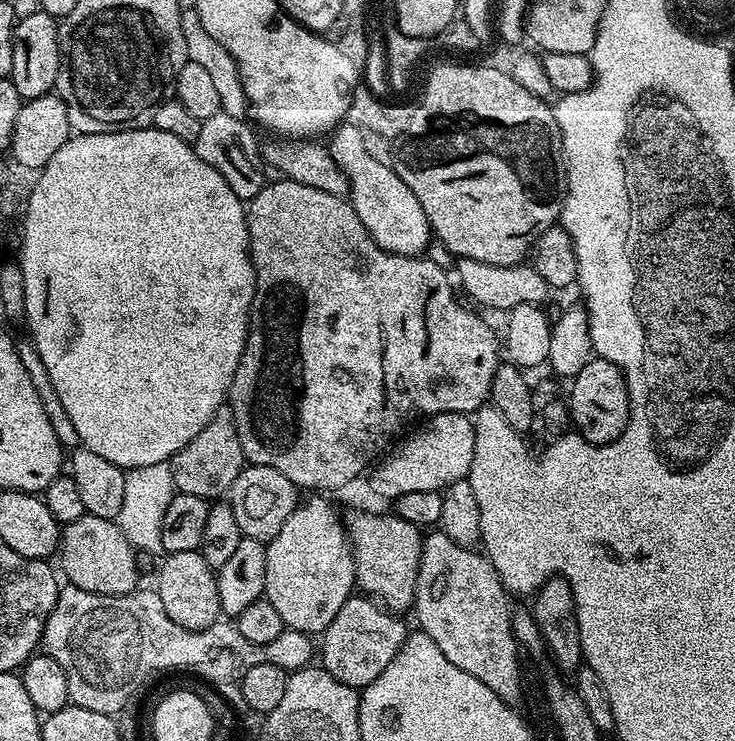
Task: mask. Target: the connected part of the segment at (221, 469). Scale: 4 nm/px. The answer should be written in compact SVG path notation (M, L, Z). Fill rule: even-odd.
M221 406L214 418L210 418L210 422L206 422L206 426L202 426L202 430L198 430L198 434L194 434L194 438L190 438L186 446L182 446L182 450L174 453L170 463L172 481L177 492L194 494L209 502L223 497L220 496L223 492L224 495L231 493L234 478L238 478L238 474L246 466L231 407Z

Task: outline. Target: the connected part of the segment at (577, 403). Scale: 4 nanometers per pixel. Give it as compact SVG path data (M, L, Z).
M593 358L586 366L582 366L582 370L578 373L577 376L571 381L572 384L572 397L567 397L566 403L569 408L572 410L572 423L574 425L575 431L580 431L586 439L589 440L589 445L599 446L602 444L612 444L621 434L628 428L628 383L624 380L624 374L620 371L618 366L614 366L609 360L602 360L599 358Z

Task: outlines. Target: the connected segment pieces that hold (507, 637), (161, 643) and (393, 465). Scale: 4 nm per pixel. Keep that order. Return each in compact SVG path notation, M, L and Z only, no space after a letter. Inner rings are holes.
M439 530L424 536L414 601L419 631L434 638L434 646L458 670L466 670L482 686L490 686L498 698L516 706L524 676L520 673L522 652L512 632L514 608L508 605L508 599L508 589L483 551L458 546Z
M64 586L58 594L54 610L48 615L42 648L47 656L58 662L58 666L62 666L62 670L66 670L68 699L75 707L115 717L116 712L127 706L128 699L144 683L147 685L153 679L152 672L168 674L166 672L171 668L193 668L201 681L207 681L213 686L235 684L244 677L246 670L251 670L259 664L273 664L291 674L297 668L306 668L313 663L318 648L314 640L312 644L312 640L313 637L309 633L285 630L278 638L274 638L274 642L251 644L246 642L246 638L242 638L242 634L232 622L217 622L206 630L191 632L178 626L178 622L174 622L174 618L166 614L162 598L155 591L137 590L125 596L103 596L81 588Z
M443 412L429 417L418 430L408 435L404 440L399 440L381 457L373 467L374 472L368 482L371 492L380 498L395 500L402 494L411 494L413 491L443 491L456 481L465 479L468 475L470 464L474 458L474 430L473 419L462 412Z

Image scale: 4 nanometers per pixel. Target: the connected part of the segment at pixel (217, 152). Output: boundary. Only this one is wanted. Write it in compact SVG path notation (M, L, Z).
M221 111L214 114L214 118L201 120L194 145L198 158L202 158L206 166L214 166L214 170L226 178L226 186L230 186L230 190L234 190L234 194L238 194L238 198L245 202L254 199L266 183L262 144L259 139L256 141L251 127L253 128L251 123Z

